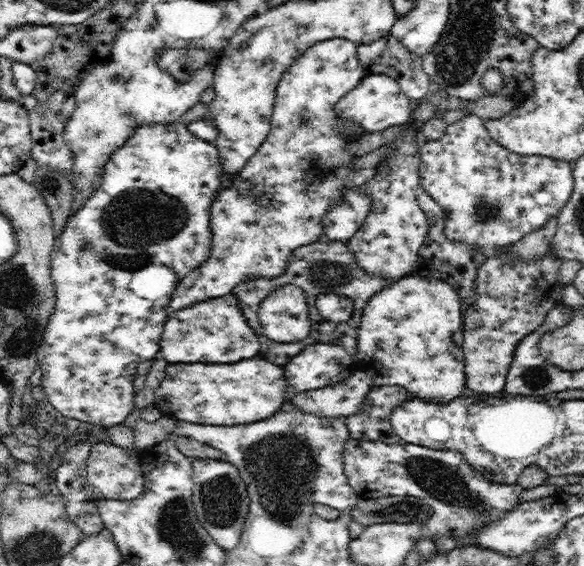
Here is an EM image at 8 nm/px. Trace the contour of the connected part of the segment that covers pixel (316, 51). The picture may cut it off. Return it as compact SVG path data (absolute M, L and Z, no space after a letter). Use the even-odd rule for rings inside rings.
M347 38L316 42L282 75L276 88L270 132L256 154L236 173L236 178L220 190L211 208L213 236L210 256L177 284L168 312L172 314L210 298L227 296L248 276L254 279L262 276L276 278L284 274L294 249L317 242L323 236L324 214L338 205L347 191L367 184L361 170L354 169L357 156L346 149L349 141L356 140L348 140L340 133L340 121L335 114L335 104L366 76L366 70L358 61L356 46L354 41Z

